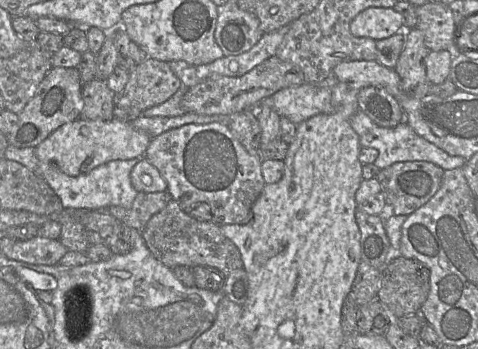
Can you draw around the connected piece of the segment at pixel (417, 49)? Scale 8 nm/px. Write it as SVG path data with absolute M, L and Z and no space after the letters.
M416 27L411 28L394 68L401 78L405 92L412 93L419 85L427 82L425 58L429 52L424 42L423 32Z

